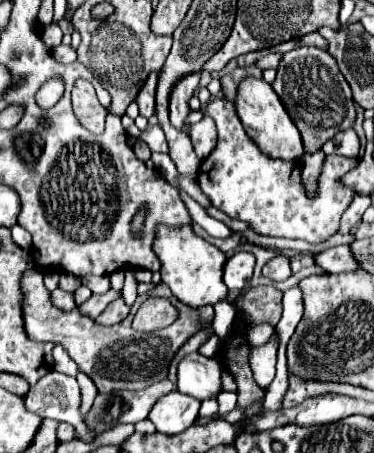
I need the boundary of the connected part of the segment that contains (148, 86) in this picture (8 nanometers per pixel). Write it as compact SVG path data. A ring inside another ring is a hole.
M151 73L145 81L145 85L141 87L139 91L139 97L135 97L137 105L139 105L139 115L143 117L151 117L155 111L153 111L153 105L155 105L155 85L157 85L157 73Z

